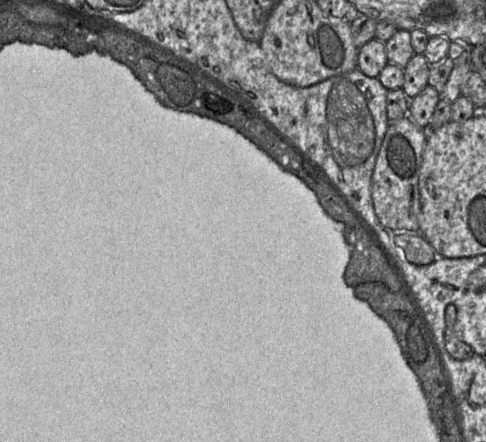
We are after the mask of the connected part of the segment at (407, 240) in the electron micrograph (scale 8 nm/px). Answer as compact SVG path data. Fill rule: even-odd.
M395 232L393 243L402 252L404 258L415 265L428 265L438 255L429 242L416 232Z

